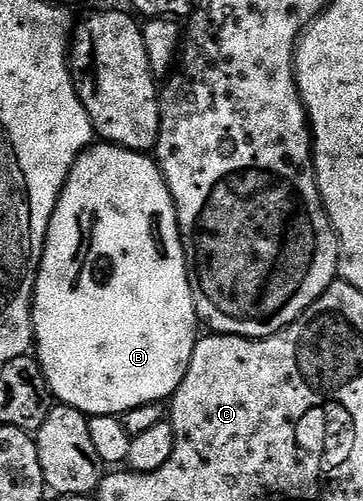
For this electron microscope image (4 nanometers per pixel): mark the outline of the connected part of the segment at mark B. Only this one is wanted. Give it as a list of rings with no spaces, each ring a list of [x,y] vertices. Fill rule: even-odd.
[[[106,142],[92,143],[75,160],[63,192],[55,203],[55,213],[47,227],[47,241],[43,247],[43,257],[39,260],[39,275],[35,277],[35,295],[31,302],[33,352],[45,374],[47,385],[51,387],[52,397],[60,404],[68,404],[86,412],[88,417],[122,417],[124,412],[137,406],[170,401],[177,386],[181,386],[181,378],[185,378],[185,370],[189,370],[197,339],[195,327],[200,327],[200,324],[199,316],[195,313],[191,283],[187,277],[187,255],[181,242],[177,210],[163,171],[146,152],[134,152]]]

